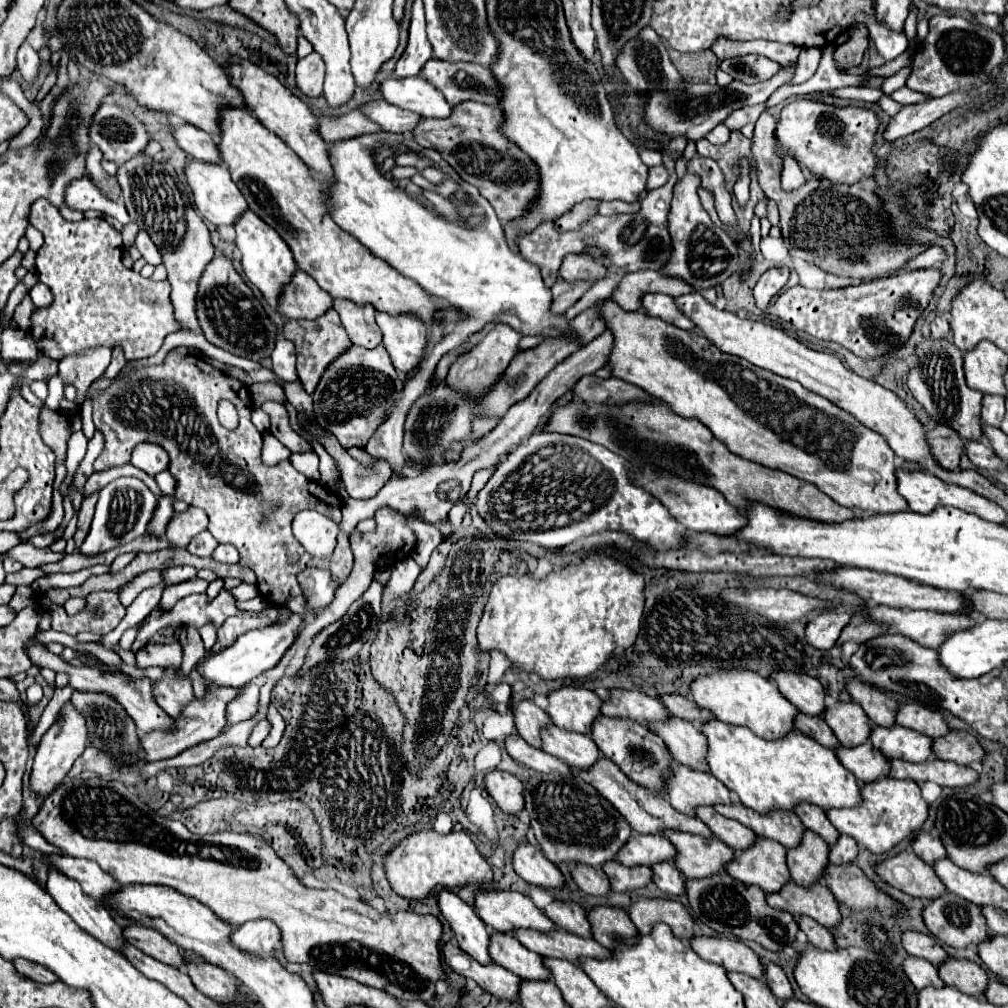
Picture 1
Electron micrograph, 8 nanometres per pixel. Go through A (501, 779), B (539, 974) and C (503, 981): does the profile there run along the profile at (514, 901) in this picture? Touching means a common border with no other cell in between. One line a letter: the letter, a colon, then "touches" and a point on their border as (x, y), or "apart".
A: apart
B: touches (501, 932)
C: apart

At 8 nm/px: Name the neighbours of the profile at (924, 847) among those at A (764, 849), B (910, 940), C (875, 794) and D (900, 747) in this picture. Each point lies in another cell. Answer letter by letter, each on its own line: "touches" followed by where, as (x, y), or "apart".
A: apart
B: apart
C: touches (916, 833)
D: apart

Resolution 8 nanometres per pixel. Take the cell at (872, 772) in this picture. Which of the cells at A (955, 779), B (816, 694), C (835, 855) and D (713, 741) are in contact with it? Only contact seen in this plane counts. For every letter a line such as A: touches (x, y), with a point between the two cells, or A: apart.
A: touches (889, 766)
B: apart
C: apart
D: touches (845, 768)

